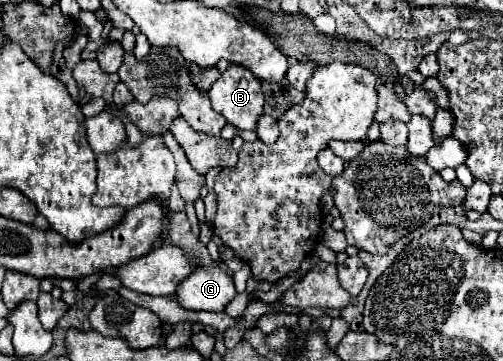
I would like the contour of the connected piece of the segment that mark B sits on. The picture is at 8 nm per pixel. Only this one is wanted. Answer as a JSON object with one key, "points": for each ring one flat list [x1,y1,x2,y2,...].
{"points":[[229,66,225,74,207,92,211,106,227,124,239,130,257,130,257,120,263,114,261,82,243,66]]}

